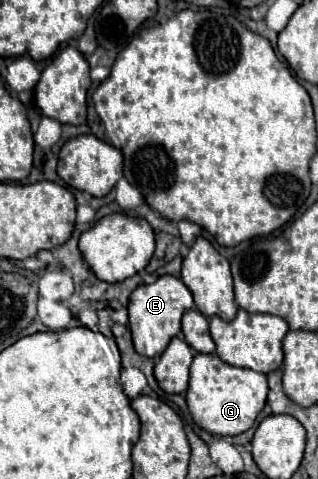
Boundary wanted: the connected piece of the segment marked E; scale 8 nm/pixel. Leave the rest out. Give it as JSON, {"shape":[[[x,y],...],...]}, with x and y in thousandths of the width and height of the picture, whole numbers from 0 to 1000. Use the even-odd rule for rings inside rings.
{"shape":[[[506,574],[475,595],[437,595],[406,620],[406,687],[418,699],[418,720],[437,741],[500,745],[531,712],[569,695],[575,649],[607,645],[601,608],[582,591],[544,574]]]}

